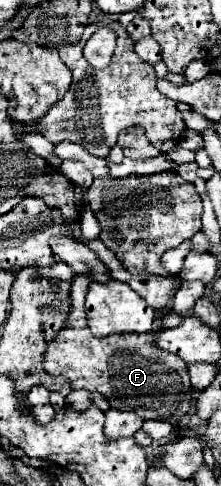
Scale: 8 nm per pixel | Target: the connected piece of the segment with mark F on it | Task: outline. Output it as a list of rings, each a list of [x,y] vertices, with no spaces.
[[[75,274],[71,282],[71,310],[65,326],[47,344],[43,370],[51,376],[63,374],[73,390],[101,392],[115,410],[143,414],[145,420],[165,420],[179,424],[193,404],[193,388],[187,374],[187,364],[171,352],[155,344],[155,336],[147,334],[111,334],[97,338],[91,334],[85,316],[85,294],[91,284],[89,274]]]

